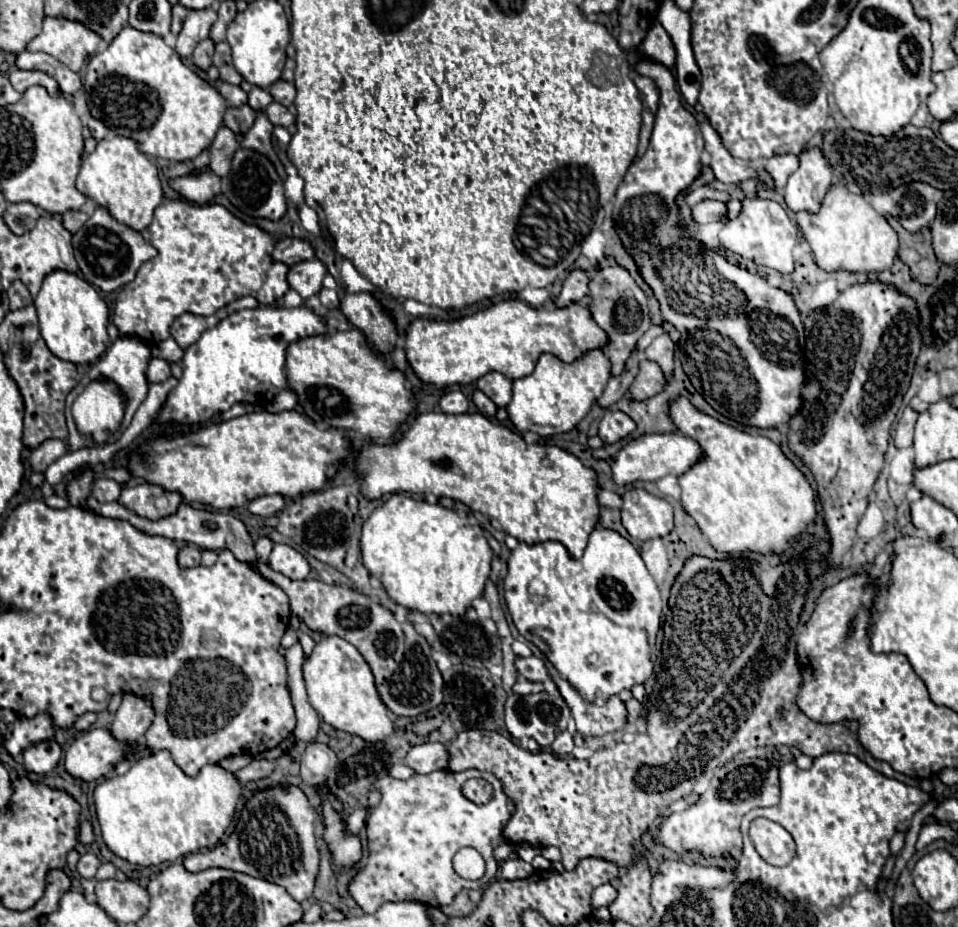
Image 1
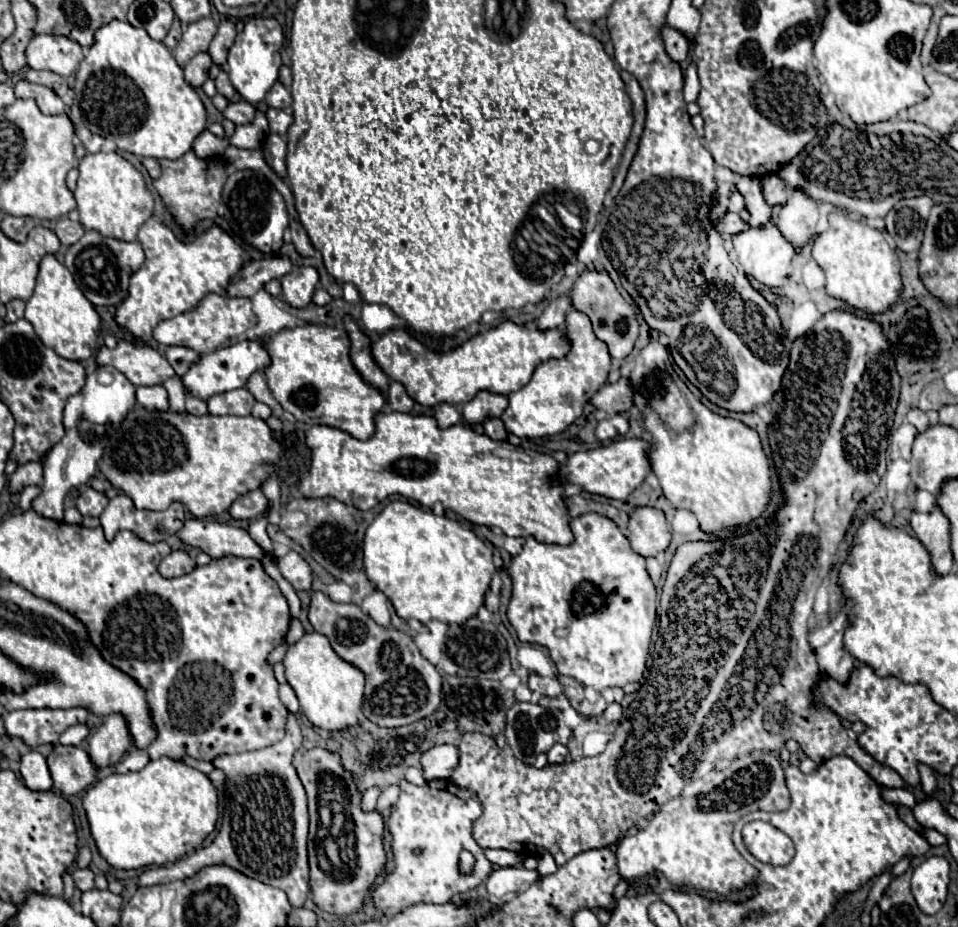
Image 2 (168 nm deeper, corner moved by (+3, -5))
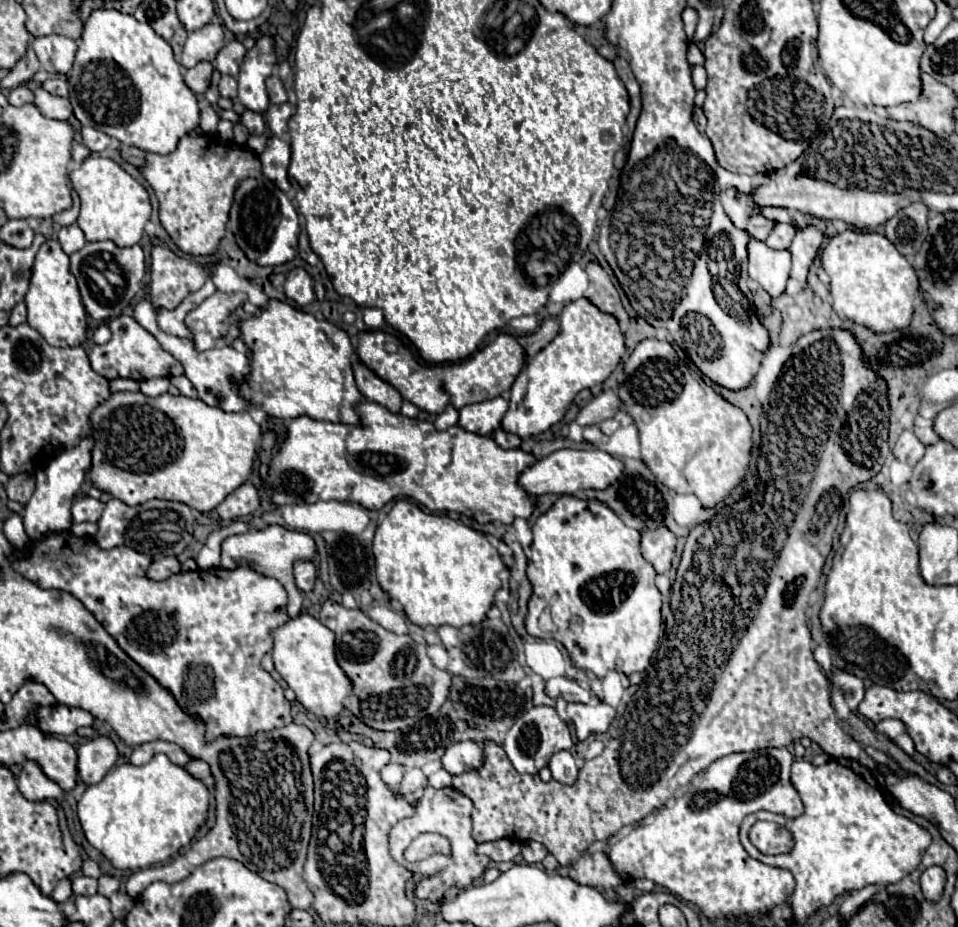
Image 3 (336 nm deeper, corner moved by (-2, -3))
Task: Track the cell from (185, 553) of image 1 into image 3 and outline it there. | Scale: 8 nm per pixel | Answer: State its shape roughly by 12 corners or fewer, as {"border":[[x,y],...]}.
{"border":[[160,557],[152,561],[146,577],[164,581],[180,573],[176,557]]}

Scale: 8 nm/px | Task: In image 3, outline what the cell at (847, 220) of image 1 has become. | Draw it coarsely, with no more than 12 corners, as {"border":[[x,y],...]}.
{"border":[[876,231],[830,239],[834,311],[874,333],[906,329],[918,277]]}

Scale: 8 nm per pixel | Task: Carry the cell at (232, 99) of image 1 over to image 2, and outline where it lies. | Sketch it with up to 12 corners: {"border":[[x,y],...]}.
{"border":[[247,101],[229,103],[223,115],[235,125],[253,121],[255,107]]}

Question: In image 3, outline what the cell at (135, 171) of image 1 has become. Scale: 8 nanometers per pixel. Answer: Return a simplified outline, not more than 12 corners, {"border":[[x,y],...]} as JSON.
{"border":[[106,157],[70,173],[86,241],[132,247],[146,189]]}

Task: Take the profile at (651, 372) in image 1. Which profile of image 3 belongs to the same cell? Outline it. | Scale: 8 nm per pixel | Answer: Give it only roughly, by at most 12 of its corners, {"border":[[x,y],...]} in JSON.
{"border":[[602,391],[586,403],[576,423],[598,425],[614,417],[622,401],[614,391]]}

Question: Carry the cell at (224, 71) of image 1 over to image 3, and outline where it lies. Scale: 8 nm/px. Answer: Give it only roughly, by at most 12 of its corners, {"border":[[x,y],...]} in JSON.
{"border":[[222,75],[218,91],[222,97],[236,99],[236,79]]}

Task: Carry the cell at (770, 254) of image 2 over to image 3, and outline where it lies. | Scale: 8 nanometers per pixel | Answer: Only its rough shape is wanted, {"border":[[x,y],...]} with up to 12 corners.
{"border":[[748,243],[748,275],[780,297],[790,273],[790,251]]}

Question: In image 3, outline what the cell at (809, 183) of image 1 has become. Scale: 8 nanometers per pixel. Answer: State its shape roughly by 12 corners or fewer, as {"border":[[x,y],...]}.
{"border":[[810,225],[790,245],[792,273],[806,287],[824,235]]}

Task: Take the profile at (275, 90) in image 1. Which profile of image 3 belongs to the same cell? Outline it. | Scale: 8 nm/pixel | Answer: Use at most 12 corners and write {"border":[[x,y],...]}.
{"border":[[276,75],[266,81],[270,103],[286,103],[286,89]]}

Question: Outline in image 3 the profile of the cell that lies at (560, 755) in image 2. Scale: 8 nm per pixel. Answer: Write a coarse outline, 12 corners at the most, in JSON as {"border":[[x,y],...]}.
{"border":[[570,751],[554,753],[552,777],[564,785],[578,779],[578,767]]}

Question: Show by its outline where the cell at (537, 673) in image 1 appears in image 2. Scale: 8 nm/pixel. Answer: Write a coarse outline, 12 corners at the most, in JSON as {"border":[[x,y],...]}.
{"border":[[529,675],[531,691],[547,697],[561,695],[557,679]]}

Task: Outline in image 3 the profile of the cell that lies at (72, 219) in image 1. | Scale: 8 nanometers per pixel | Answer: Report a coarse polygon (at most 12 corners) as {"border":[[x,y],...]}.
{"border":[[78,225],[58,231],[58,241],[66,255],[86,245]]}

